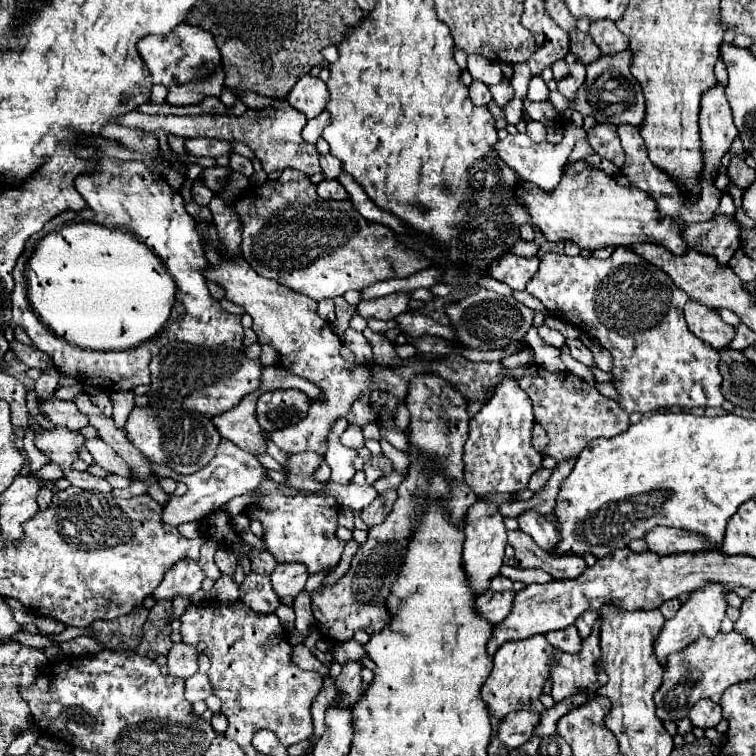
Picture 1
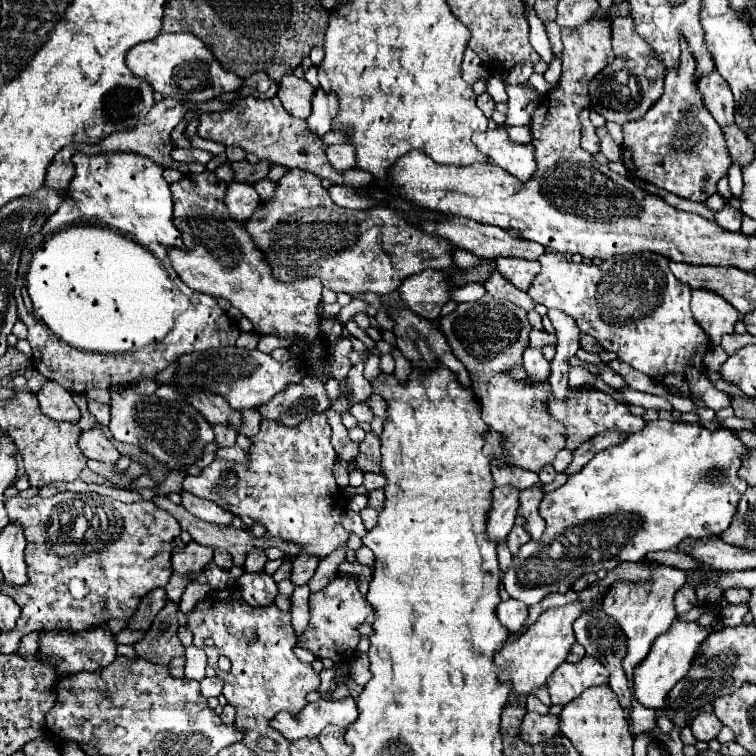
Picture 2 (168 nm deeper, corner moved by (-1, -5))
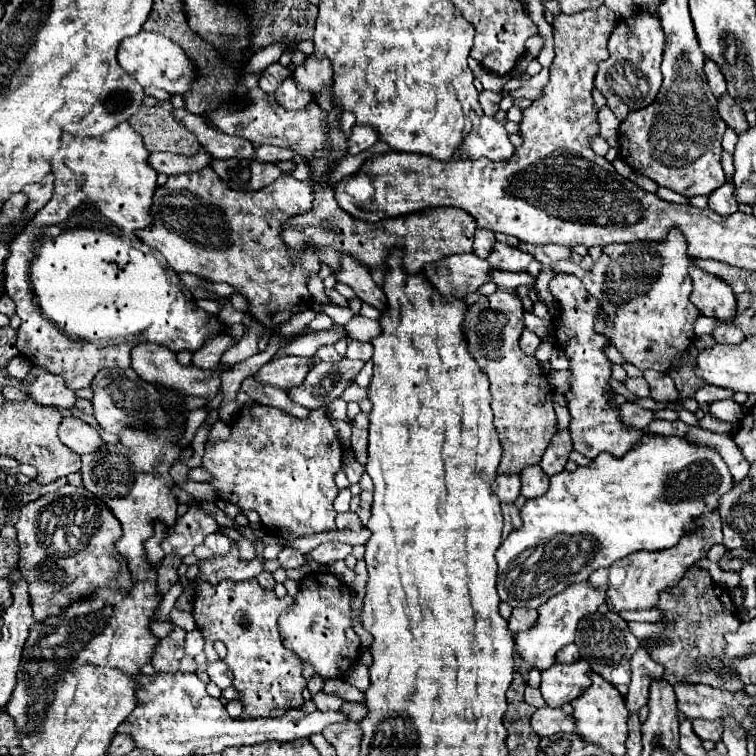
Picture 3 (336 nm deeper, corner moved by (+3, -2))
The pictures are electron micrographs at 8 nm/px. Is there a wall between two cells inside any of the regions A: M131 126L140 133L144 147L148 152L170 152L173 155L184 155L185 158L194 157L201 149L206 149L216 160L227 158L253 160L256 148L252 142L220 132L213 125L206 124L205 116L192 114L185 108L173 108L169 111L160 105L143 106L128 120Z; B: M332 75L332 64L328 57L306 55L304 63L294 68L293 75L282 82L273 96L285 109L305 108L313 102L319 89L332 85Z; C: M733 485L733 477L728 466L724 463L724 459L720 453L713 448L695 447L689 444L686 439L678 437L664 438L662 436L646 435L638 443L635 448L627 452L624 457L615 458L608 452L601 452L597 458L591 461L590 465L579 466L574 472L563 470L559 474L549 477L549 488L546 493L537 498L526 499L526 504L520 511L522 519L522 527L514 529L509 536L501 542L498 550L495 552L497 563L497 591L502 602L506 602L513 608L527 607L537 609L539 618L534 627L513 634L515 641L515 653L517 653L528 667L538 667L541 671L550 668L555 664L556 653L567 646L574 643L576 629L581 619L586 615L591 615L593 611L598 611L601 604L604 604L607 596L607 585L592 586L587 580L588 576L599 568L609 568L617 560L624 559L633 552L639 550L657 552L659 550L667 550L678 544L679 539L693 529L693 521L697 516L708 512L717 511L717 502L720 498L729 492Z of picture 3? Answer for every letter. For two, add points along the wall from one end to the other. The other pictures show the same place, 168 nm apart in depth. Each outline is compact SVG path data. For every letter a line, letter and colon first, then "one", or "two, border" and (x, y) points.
A: two, border (171, 111), (171, 114), (185, 126), (203, 148)
B: two, border (293, 75), (292, 79), (301, 88), (305, 88), (313, 95)
C: two, border (586, 579), (570, 583), (560, 593), (552, 595), (537, 609)

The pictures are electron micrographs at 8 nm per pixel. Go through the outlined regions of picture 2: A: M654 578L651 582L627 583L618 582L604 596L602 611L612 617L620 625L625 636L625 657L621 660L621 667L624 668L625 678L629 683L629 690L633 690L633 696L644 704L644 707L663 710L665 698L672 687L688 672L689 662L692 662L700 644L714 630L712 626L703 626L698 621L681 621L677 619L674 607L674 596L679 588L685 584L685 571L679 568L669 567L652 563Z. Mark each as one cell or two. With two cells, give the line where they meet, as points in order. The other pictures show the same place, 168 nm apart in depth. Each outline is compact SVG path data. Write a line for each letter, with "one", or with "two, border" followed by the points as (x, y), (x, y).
A: two, border (676, 617), (667, 629), (651, 644), (643, 661), (634, 669), (633, 689)

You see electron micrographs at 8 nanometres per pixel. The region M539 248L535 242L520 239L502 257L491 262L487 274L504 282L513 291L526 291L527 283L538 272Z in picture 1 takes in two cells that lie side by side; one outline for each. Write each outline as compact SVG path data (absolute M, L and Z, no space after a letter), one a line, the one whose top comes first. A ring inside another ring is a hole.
M520 239L514 243L513 247L510 247L510 254L514 254L522 257L533 257L540 256L538 253L539 248L535 242L527 242L525 240Z
M506 252L491 262L487 274L504 282L513 291L526 291L527 283L538 272L540 256L522 257Z

